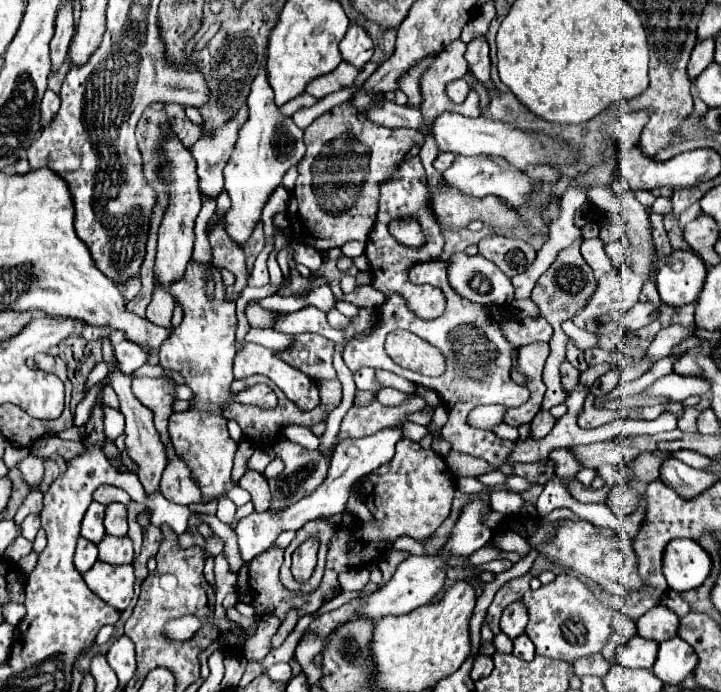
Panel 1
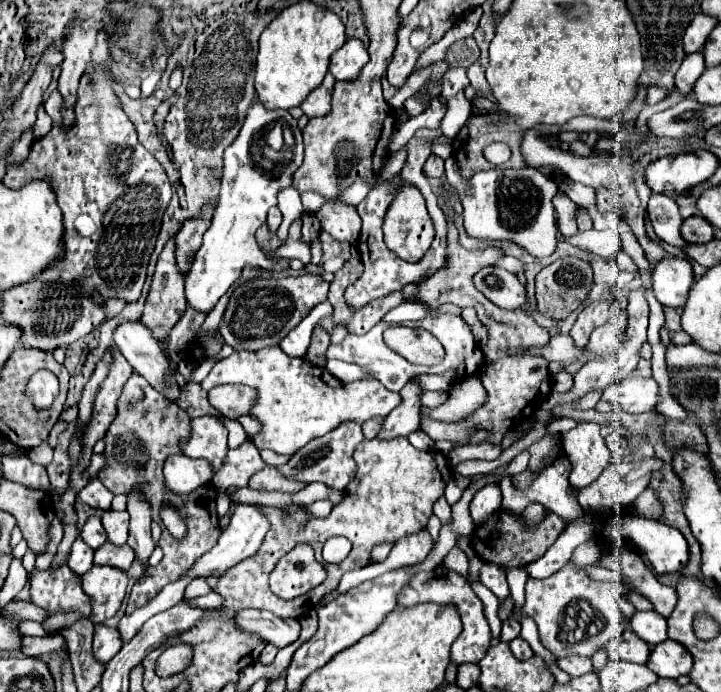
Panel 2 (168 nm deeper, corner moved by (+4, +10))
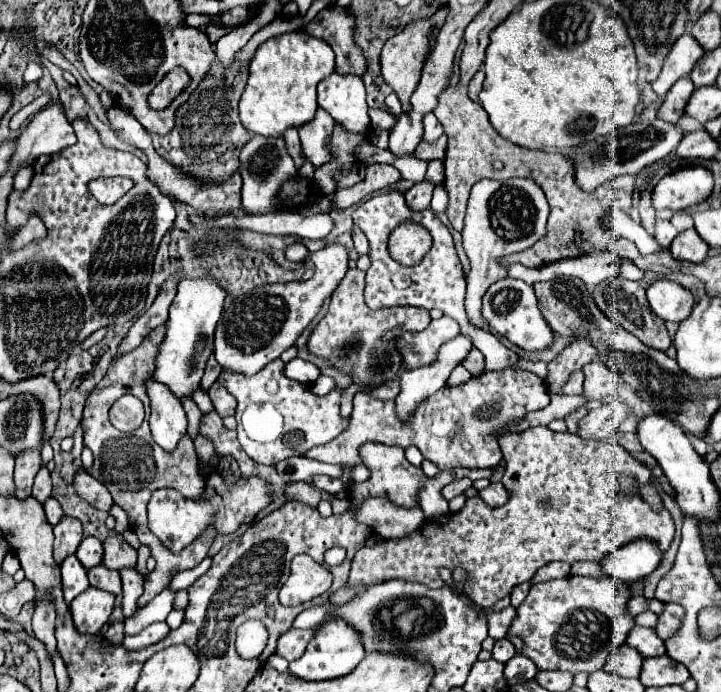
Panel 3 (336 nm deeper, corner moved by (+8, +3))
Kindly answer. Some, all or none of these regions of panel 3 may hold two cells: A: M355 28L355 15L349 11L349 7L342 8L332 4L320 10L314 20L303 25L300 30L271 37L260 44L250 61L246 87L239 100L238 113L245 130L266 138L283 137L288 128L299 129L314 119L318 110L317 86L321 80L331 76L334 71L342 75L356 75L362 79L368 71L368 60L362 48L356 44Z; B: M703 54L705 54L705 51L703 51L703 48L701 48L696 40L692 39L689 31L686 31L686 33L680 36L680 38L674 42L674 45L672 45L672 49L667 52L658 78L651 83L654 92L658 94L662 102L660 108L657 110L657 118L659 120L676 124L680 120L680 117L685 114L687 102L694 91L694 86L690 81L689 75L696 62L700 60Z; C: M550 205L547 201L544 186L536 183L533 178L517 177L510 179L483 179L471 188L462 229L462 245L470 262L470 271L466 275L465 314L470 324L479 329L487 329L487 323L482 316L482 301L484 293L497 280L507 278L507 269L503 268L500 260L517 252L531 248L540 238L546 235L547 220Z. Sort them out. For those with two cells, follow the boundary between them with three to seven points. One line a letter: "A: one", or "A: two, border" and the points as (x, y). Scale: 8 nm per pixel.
A: two, border (300, 30), (321, 39), (332, 50), (335, 70)
B: two, border (688, 77), (683, 76), (678, 79), (660, 99)
C: one

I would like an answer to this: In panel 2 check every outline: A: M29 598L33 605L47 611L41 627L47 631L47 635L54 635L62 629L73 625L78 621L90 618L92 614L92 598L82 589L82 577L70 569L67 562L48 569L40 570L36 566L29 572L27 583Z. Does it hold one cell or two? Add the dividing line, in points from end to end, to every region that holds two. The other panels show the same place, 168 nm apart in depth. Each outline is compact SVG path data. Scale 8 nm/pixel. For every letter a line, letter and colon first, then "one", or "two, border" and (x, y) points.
A: one

